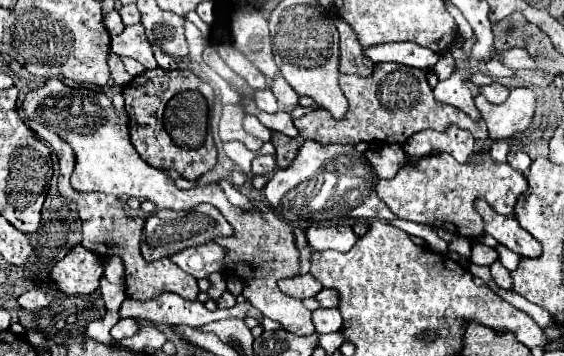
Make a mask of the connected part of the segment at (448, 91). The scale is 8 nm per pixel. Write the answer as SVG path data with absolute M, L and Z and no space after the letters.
M454 47L452 57L456 61L456 71L446 79L446 81L438 81L438 85L434 87L434 97L440 103L450 103L458 109L462 109L464 113L468 113L472 119L480 119L480 113L474 105L474 95L470 89L470 55L462 49L462 47Z

